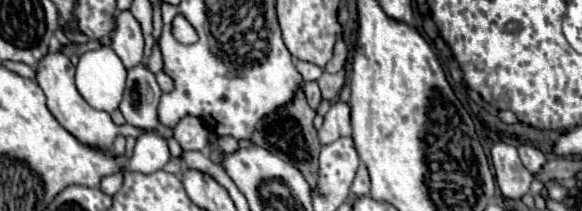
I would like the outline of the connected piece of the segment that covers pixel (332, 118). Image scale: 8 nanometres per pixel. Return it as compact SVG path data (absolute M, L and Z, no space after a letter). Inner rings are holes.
M334 101L332 109L324 117L324 125L318 131L320 143L332 143L342 135L350 135L350 105L344 101Z

